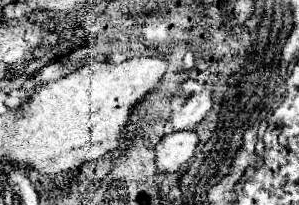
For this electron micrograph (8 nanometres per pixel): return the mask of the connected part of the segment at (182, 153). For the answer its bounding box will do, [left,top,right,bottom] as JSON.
[154,129,198,173]

